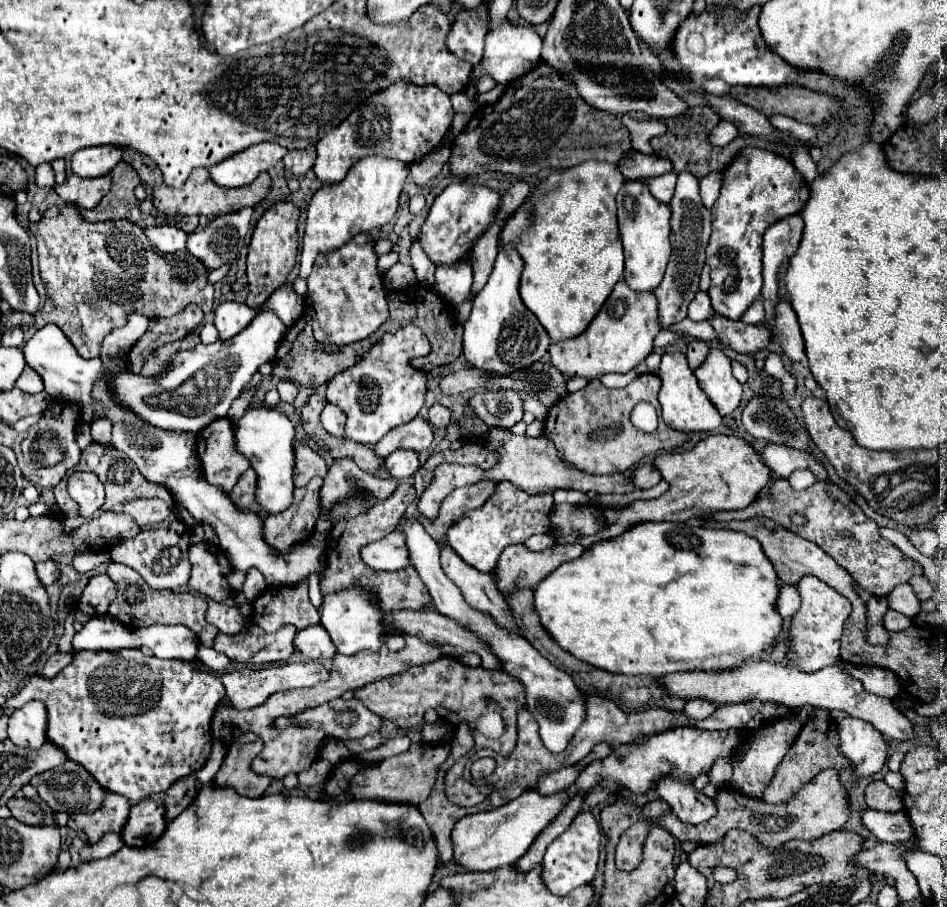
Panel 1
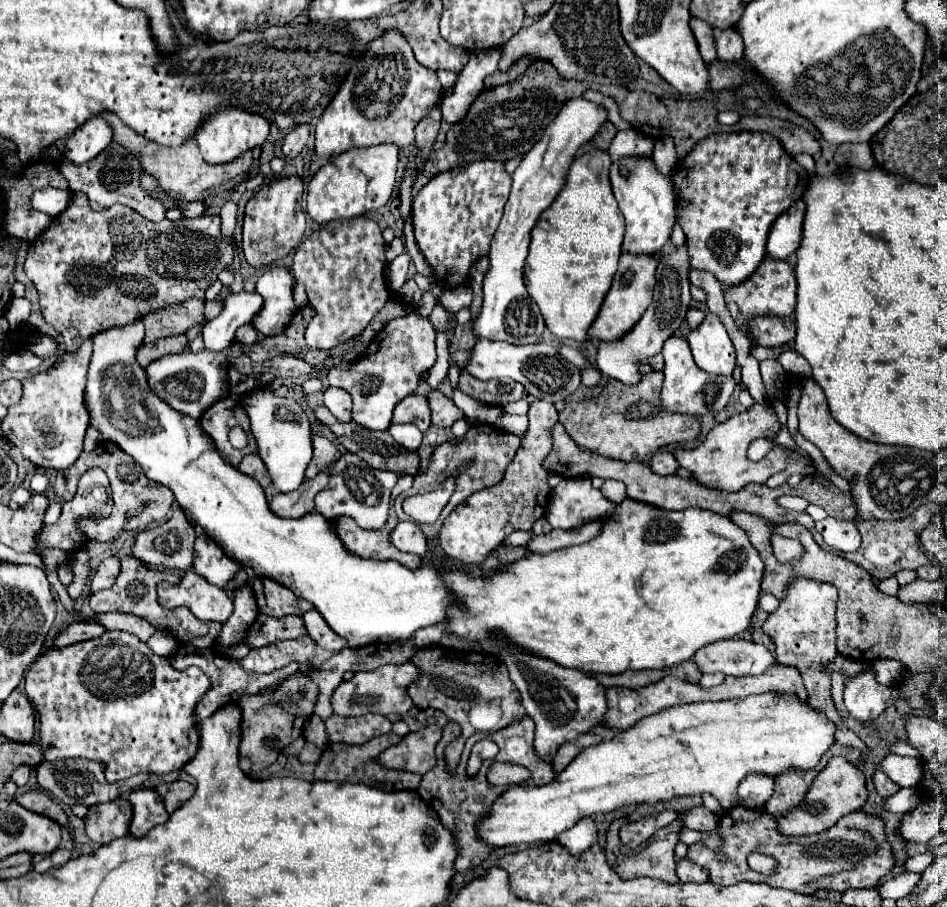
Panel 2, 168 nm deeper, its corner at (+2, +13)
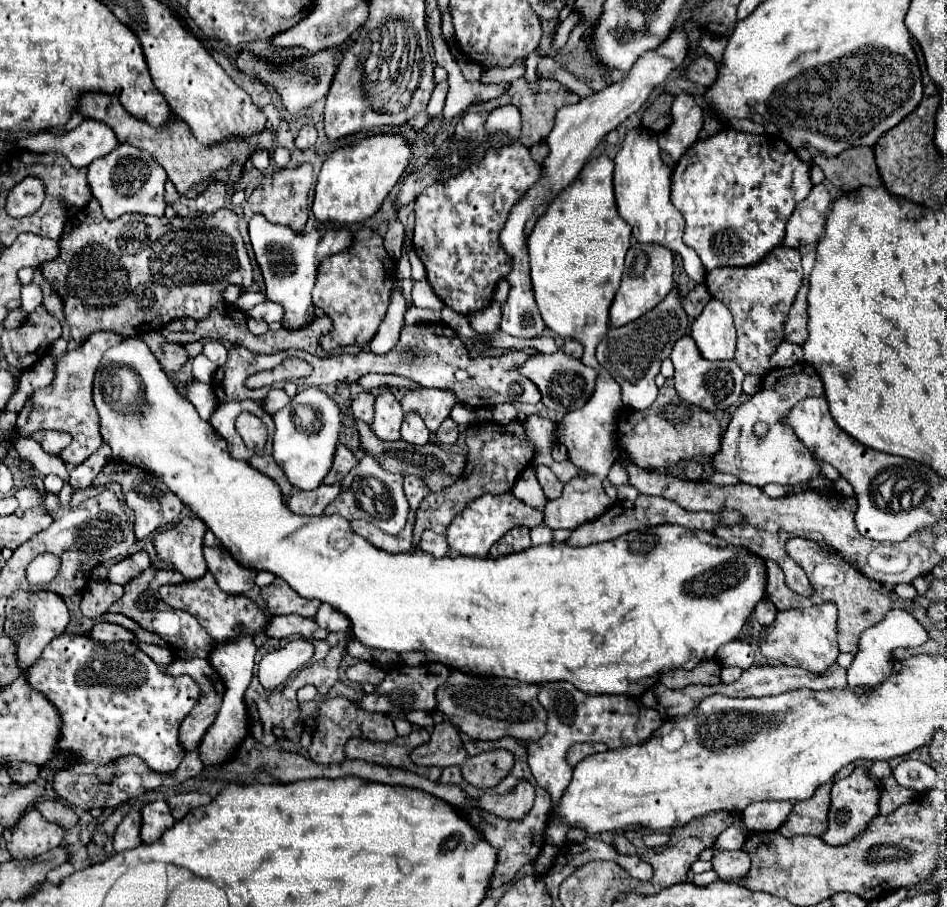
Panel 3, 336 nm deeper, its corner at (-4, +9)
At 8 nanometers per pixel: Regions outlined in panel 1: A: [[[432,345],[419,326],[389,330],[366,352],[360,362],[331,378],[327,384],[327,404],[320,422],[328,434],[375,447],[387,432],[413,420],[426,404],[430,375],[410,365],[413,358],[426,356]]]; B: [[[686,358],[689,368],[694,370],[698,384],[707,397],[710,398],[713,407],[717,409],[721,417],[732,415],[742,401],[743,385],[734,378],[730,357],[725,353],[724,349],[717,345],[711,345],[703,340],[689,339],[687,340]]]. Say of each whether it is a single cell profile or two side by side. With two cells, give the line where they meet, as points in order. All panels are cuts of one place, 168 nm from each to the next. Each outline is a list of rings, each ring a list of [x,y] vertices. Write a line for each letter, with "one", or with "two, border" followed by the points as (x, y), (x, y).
A: two, border (327, 403), (336, 405), (345, 414), (344, 436)
B: two, border (712, 346), (708, 356), (694, 371)

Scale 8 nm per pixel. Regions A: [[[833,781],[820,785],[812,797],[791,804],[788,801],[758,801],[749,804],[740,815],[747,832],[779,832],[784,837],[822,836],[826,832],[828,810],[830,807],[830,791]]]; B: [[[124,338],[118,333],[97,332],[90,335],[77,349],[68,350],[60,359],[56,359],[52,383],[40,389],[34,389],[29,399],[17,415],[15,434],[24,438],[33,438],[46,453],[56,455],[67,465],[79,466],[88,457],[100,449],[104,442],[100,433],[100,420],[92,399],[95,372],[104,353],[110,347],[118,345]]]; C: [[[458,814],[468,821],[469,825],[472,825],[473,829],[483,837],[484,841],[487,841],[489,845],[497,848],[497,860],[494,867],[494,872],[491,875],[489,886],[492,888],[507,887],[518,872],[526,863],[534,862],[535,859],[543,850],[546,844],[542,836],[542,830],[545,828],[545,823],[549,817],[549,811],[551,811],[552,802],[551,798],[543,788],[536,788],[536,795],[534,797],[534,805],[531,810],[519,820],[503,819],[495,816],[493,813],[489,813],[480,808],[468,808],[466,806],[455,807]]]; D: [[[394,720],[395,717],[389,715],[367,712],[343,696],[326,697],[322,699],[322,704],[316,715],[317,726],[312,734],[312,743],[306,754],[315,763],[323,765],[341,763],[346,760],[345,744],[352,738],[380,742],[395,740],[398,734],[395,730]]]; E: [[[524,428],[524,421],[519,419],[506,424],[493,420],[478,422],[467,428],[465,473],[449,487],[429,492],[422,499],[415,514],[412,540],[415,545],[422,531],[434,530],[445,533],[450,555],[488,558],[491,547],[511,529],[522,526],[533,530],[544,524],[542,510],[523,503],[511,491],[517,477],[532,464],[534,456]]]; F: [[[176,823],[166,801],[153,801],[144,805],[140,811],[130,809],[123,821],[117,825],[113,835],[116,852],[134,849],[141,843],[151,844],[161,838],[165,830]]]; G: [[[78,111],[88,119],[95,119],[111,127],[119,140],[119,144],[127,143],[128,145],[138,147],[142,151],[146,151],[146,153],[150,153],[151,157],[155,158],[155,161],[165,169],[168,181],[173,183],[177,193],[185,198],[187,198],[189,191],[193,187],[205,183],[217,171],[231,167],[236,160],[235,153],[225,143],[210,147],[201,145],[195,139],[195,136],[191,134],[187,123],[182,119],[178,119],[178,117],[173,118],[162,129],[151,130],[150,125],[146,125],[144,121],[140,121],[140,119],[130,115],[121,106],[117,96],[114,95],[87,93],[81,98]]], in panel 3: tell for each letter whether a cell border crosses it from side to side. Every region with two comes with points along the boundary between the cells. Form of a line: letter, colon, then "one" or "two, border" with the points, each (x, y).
A: two, border (792, 804), (789, 814), (778, 831)
B: two, border (31, 437), (36, 430), (55, 429), (65, 431), (70, 436), (71, 442), (58, 456)
C: one
D: one
E: two, border (510, 490), (497, 494), (486, 493), (474, 498), (452, 519), (445, 531)
F: two, border (140, 811), (139, 836), (142, 841)
G: one

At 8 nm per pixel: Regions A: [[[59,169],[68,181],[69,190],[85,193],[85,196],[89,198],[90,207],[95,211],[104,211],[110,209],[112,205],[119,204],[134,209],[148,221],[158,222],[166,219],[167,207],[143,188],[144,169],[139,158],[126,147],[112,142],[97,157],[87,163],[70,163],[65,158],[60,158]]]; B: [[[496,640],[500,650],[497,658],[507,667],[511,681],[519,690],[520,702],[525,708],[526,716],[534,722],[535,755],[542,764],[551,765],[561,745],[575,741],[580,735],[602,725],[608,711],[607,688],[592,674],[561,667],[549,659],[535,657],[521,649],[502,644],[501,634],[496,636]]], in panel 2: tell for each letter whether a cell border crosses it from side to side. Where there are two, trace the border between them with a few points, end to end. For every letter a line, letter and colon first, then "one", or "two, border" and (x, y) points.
A: one
B: one

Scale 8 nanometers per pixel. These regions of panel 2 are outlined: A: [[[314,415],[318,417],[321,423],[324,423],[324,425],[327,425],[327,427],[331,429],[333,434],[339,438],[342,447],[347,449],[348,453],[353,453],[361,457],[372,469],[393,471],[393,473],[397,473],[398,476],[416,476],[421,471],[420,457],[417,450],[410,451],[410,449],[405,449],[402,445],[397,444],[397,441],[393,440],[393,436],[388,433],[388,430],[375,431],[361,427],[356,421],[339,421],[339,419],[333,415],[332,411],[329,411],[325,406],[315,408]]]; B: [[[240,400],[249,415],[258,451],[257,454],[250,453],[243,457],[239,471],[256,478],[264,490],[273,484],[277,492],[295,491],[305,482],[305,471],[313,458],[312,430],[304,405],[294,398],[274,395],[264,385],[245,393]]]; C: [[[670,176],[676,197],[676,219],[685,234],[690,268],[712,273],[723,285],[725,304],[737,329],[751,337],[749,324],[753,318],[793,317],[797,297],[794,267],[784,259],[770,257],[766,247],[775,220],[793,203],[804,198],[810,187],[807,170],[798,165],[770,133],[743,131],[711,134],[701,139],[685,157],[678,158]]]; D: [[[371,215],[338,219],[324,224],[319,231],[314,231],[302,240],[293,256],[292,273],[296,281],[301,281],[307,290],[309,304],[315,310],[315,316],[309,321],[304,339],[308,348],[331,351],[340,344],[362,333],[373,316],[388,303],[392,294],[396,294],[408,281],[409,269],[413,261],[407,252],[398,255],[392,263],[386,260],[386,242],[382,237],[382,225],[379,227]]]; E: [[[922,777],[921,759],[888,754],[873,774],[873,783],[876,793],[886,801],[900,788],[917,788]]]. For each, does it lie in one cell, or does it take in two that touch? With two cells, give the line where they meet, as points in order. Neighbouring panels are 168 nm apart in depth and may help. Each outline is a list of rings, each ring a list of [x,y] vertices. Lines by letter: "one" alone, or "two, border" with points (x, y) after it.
A: one
B: two, border (257, 453), (268, 470), (272, 483)
C: two, border (767, 253), (749, 276), (736, 284), (724, 287)
D: two, border (388, 263), (385, 279), (391, 294)
E: two, border (879, 768), (890, 778), (900, 787)

